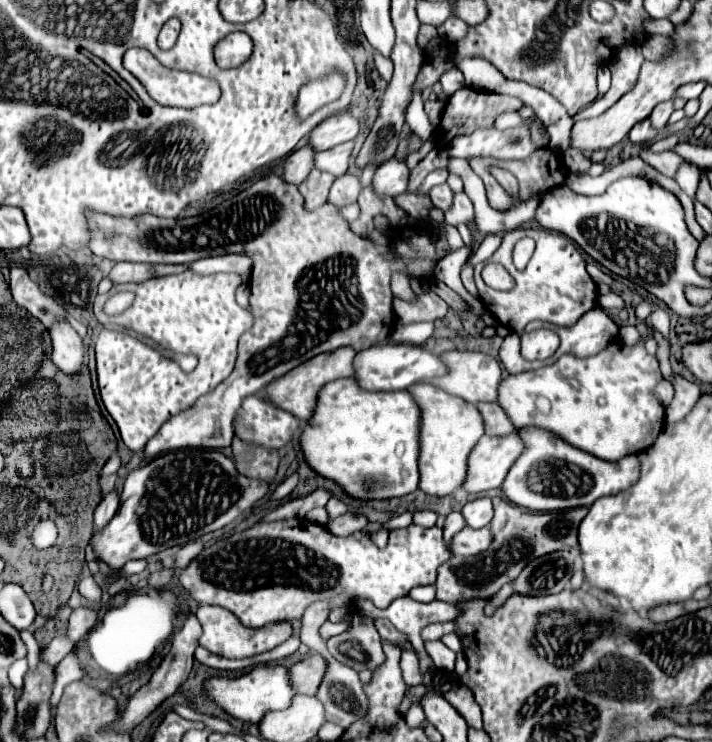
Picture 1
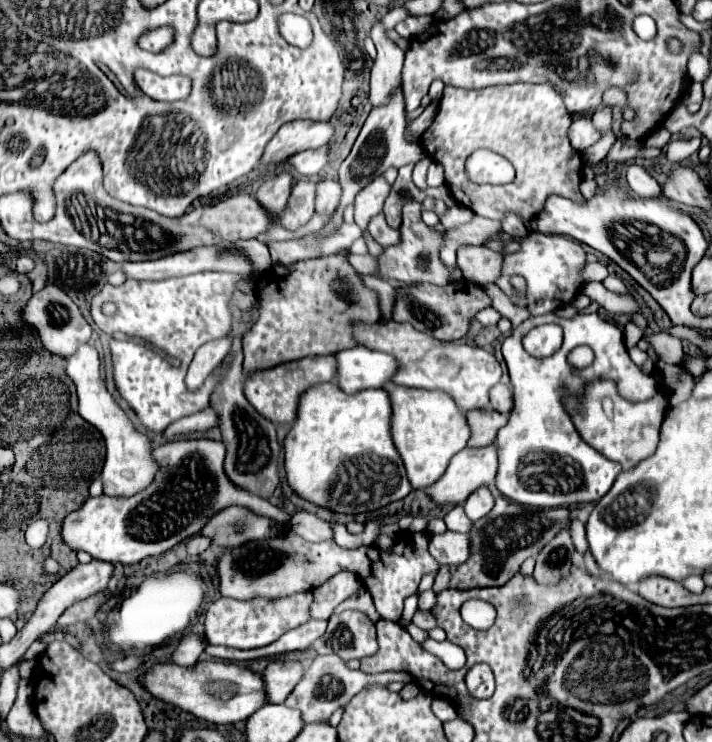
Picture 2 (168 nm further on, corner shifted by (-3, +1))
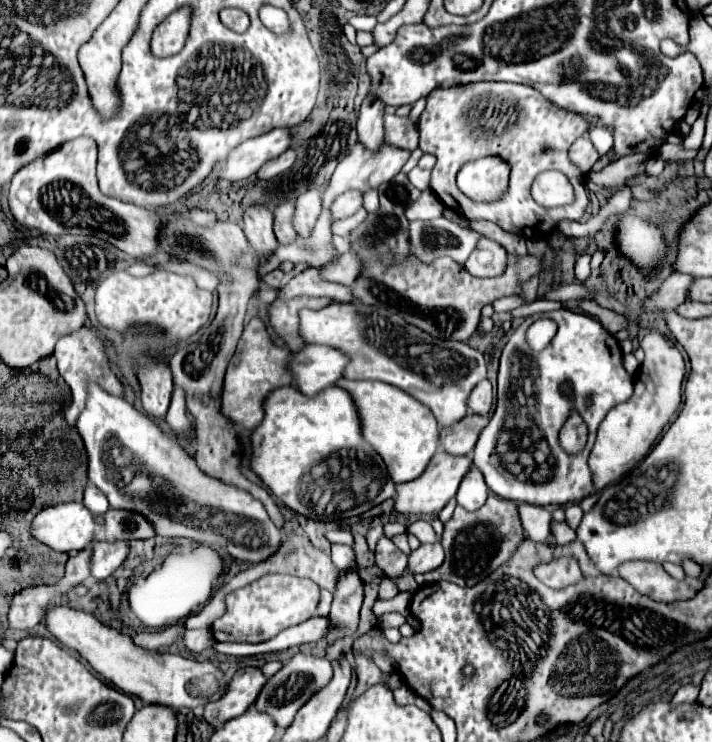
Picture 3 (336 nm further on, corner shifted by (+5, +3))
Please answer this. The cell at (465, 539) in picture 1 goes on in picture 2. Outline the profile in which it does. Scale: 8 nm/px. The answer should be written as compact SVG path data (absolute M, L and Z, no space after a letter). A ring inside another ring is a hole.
M454 531L432 535L428 551L438 561L438 565L460 565L468 559L468 551L470 551L468 537Z

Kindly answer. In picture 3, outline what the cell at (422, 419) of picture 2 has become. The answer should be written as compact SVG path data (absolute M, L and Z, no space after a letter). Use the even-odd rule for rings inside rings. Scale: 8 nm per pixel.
M340 379L336 385L354 397L362 417L362 435L384 459L392 481L406 483L420 477L420 473L428 467L428 461L440 449L440 427L434 413L412 395L388 383Z

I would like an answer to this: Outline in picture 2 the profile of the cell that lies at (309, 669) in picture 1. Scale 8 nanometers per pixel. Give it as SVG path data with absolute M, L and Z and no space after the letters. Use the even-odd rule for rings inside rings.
M272 661L262 671L262 681L266 689L268 703L282 703L288 697L288 691L296 687L304 675L304 667L298 661Z

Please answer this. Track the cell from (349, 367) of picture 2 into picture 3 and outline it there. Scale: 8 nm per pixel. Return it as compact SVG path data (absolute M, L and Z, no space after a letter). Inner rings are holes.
M306 345L290 361L290 371L294 373L298 389L314 397L326 387L334 387L338 379L344 377L344 369L350 357L340 349L326 345Z

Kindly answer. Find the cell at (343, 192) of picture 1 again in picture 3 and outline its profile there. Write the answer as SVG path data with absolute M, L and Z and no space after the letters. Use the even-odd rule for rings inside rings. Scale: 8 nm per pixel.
M308 189L296 199L296 215L294 215L294 229L300 237L308 237L318 215L320 215L320 191Z

